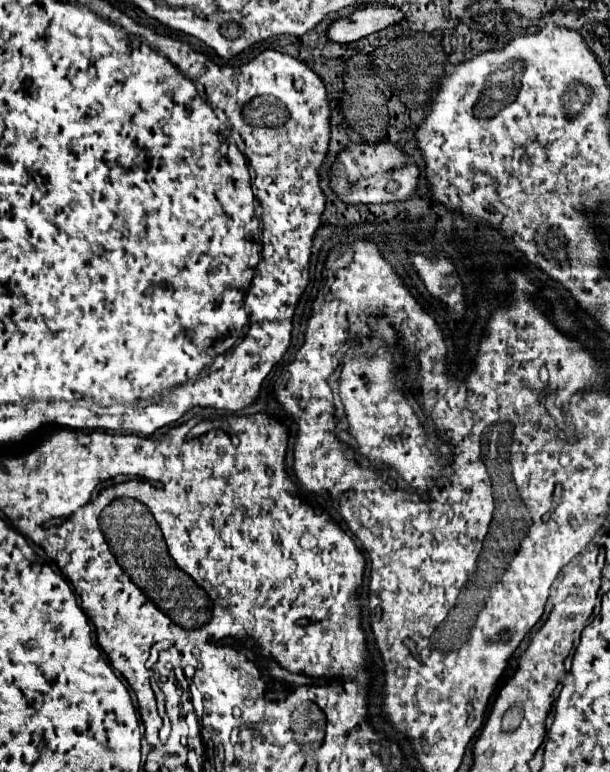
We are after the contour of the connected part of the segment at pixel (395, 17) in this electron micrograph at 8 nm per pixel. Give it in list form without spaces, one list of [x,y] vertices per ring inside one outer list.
[[[366,7],[354,11],[350,17],[336,19],[328,25],[326,37],[328,41],[336,43],[352,43],[358,41],[370,33],[376,33],[388,25],[398,23],[404,17],[404,13],[390,9],[390,7]]]

